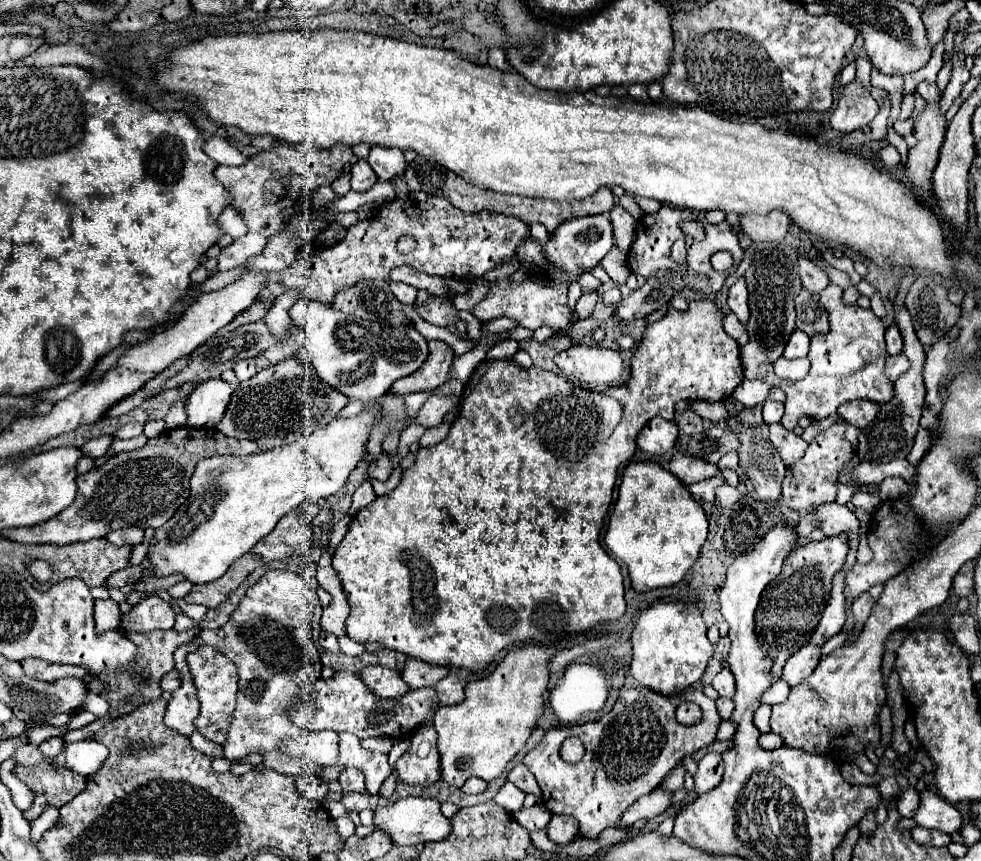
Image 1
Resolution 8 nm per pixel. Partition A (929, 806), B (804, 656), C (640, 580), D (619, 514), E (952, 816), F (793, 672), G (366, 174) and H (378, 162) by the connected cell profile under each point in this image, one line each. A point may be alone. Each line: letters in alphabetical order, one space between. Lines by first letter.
A E
B F
C D
G
H

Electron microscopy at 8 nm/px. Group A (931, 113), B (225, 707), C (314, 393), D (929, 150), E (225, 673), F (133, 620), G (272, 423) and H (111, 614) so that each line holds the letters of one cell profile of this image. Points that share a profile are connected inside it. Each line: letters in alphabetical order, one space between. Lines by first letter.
A D
B E
C G
F
H

